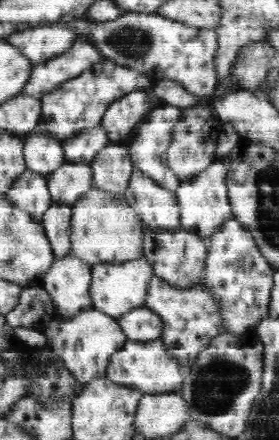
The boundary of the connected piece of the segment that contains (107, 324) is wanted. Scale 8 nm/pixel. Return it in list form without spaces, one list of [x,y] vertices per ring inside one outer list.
[[[95,308],[77,312],[71,318],[51,319],[43,328],[47,339],[46,346],[52,348],[61,358],[61,364],[67,367],[74,380],[82,385],[93,379],[104,379],[109,361],[127,341],[127,335],[120,326],[118,318]]]

